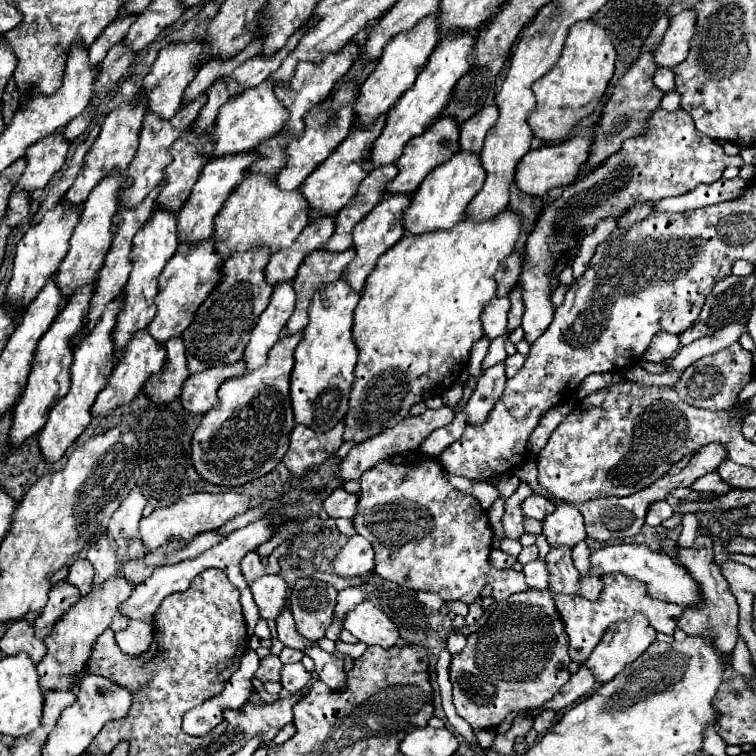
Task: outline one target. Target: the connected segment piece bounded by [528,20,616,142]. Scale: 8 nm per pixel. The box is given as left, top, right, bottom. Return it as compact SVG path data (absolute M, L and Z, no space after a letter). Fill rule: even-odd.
M590 20L574 24L568 32L560 60L552 66L552 72L546 72L540 80L536 80L536 84L532 84L532 92L536 96L536 108L528 116L532 134L544 142L560 142L582 118L590 116L602 100L614 74L614 58L616 50L612 40L600 26Z

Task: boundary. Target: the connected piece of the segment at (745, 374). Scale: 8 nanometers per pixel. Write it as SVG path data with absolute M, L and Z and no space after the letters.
M738 342L712 354L696 360L692 366L688 366L682 374L682 380L674 386L680 398L684 398L690 406L706 408L706 410L728 410L736 404L740 390L752 382L754 378L754 364L752 354L744 350Z

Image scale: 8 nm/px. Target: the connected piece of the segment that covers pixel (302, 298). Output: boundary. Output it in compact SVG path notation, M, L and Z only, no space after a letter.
M348 248L346 252L314 250L304 258L296 278L292 280L292 288L296 290L296 308L290 320L286 322L282 336L292 336L304 330L304 326L308 324L308 306L312 302L314 292L322 292L324 286L340 280L344 268L350 264L352 258L352 248Z

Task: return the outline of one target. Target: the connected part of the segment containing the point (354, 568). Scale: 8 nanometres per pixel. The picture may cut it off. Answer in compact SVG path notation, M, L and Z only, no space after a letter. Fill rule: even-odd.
M354 534L352 538L348 538L346 546L334 558L334 568L336 568L336 574L344 578L362 576L370 572L374 568L372 544L360 534Z

